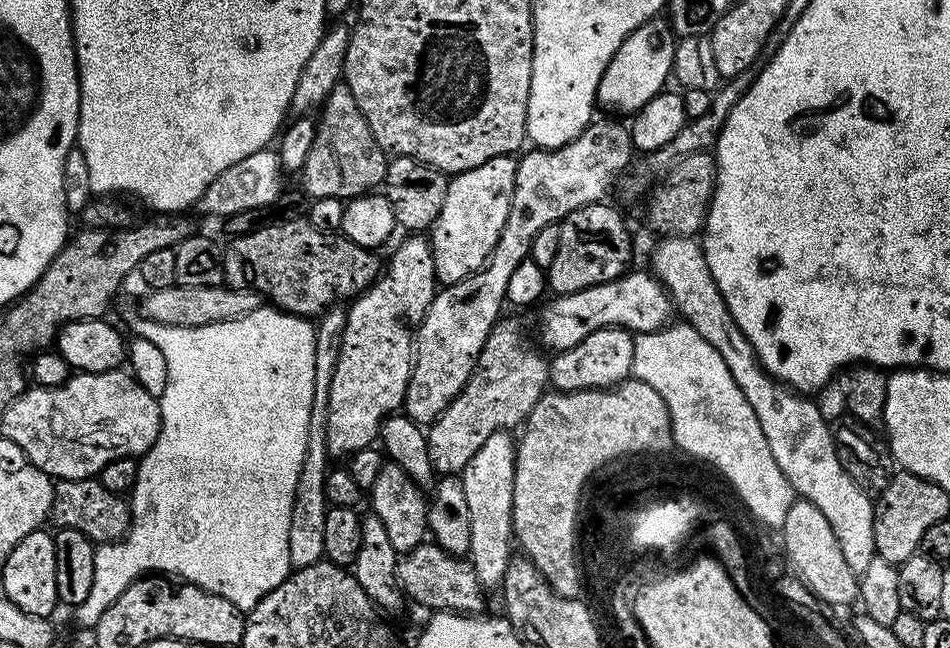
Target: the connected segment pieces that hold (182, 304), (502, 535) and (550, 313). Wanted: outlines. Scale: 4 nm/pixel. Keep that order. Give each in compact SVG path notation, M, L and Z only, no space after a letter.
M219 284L218 286L177 286L166 290L152 290L143 297L143 315L147 319L166 326L210 326L218 322L230 322L258 310L262 306L260 293L246 288L234 288Z
M507 431L495 432L478 446L478 454L470 458L459 477L462 490L466 494L466 514L470 522L470 530L466 533L468 553L466 559L471 564L477 578L485 589L499 589L504 583L506 566L514 555L514 533L512 530L512 503L514 502L514 474L516 473L516 444Z
M629 270L616 280L586 286L586 290L578 290L565 296L557 295L552 299L556 300L549 299L539 311L541 310L540 336L545 344L543 347L552 348L553 353L570 350L578 346L587 335L603 328L625 328L633 334L658 331L674 316L668 291L648 270Z

